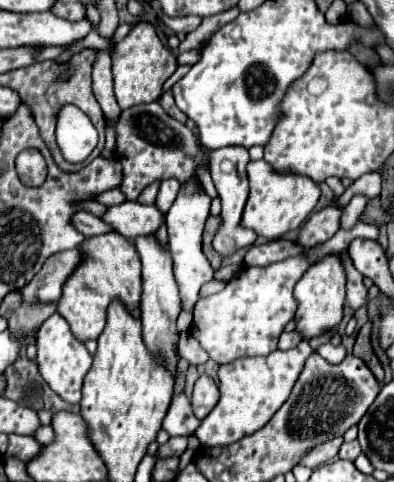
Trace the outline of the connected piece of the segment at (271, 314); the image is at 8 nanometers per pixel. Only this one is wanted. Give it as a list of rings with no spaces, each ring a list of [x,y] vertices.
[[[359,222],[355,228],[339,230],[333,238],[329,238],[323,246],[315,248],[307,256],[287,258],[283,262],[275,262],[265,268],[245,268],[235,280],[231,280],[225,290],[205,296],[195,304],[195,320],[191,326],[193,338],[201,344],[201,348],[217,362],[227,364],[235,358],[245,356],[267,356],[275,352],[277,340],[285,328],[285,324],[295,316],[297,302],[293,300],[293,286],[301,278],[301,274],[323,254],[331,250],[347,250],[353,238],[377,238],[377,226]]]

